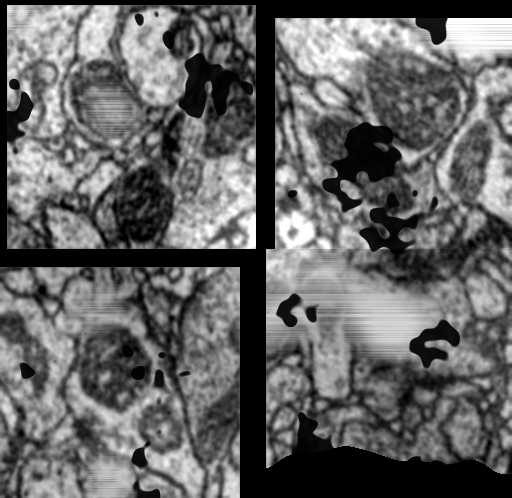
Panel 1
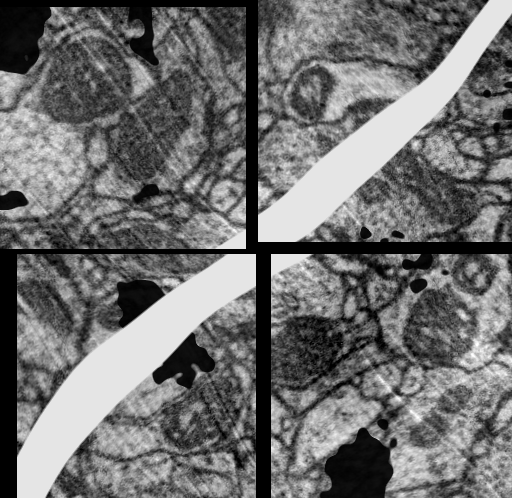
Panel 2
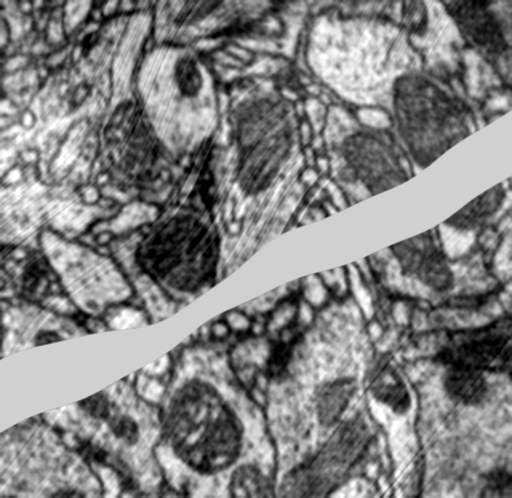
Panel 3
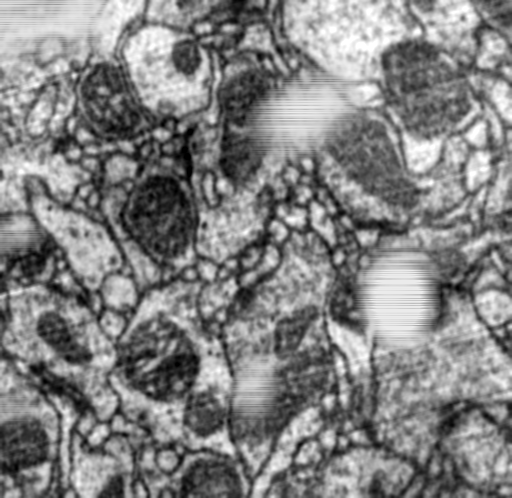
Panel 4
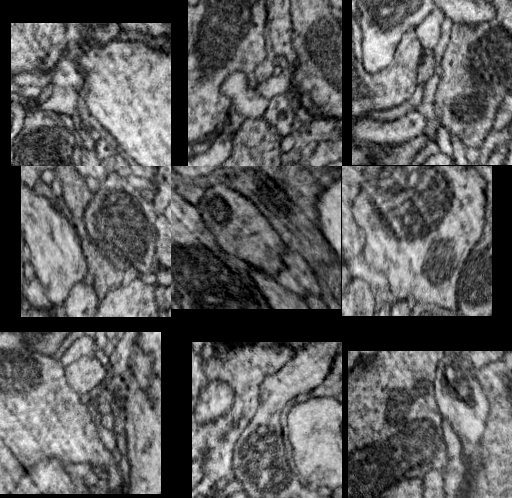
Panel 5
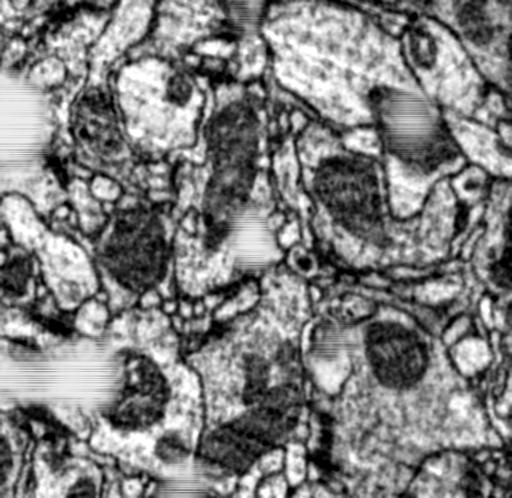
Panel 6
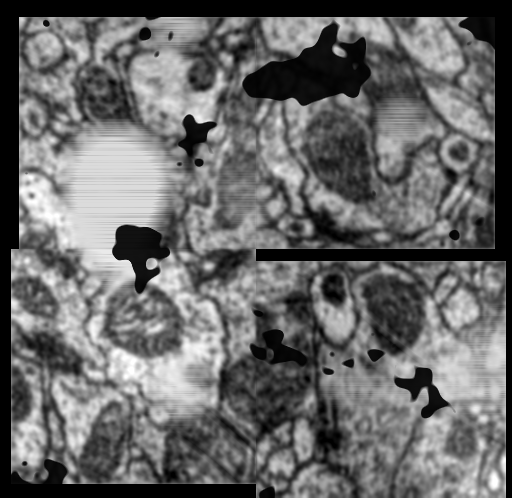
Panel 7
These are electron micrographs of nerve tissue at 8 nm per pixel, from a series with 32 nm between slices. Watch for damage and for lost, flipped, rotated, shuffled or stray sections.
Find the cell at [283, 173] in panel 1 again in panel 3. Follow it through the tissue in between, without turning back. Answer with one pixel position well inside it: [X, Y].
[309, 176]

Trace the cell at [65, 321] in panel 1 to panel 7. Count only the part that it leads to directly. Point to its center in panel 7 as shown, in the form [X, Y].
[94, 282]

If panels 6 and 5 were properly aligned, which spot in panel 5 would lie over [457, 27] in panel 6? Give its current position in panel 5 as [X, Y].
[254, 196]

